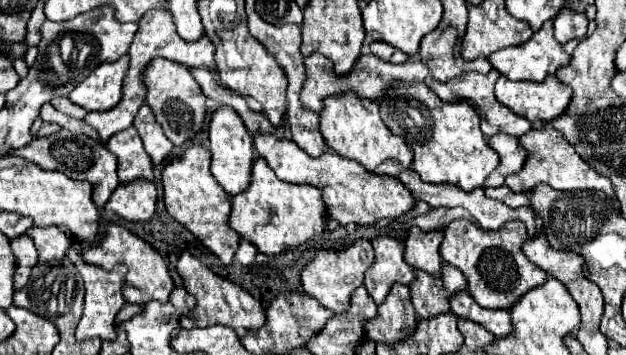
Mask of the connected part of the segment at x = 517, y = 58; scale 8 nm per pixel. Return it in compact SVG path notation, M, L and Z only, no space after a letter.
M549 19L537 33L533 33L533 37L529 41L525 41L523 45L517 47L507 47L501 49L499 53L493 53L489 57L489 61L493 61L493 67L513 79L513 81L545 81L545 77L555 75L557 69L561 69L563 65L569 65L571 55L567 55L563 51L563 45L553 37L553 19Z

